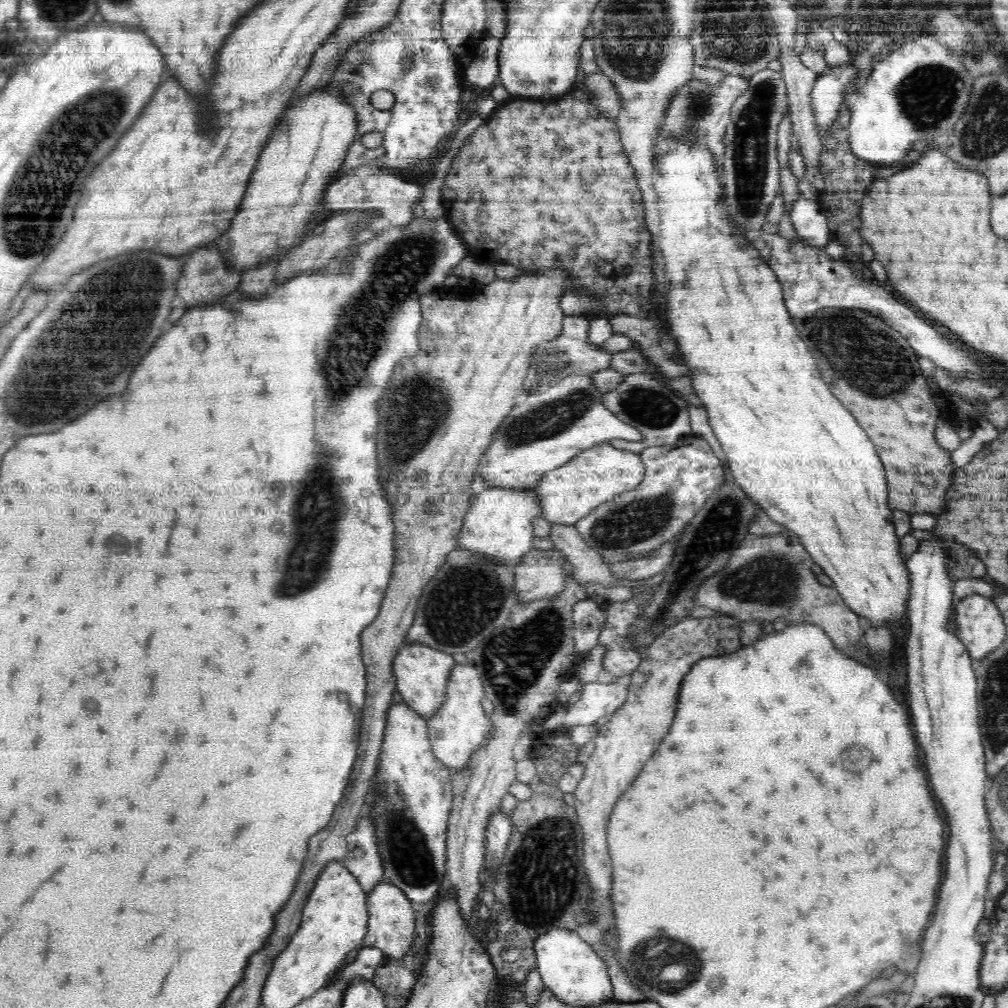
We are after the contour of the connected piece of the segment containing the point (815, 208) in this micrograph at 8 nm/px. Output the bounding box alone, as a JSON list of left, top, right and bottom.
[789,196,832,248]

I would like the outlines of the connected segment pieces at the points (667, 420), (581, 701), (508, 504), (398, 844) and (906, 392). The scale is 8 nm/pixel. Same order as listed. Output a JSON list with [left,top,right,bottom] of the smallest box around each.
[[602,373,691,454],[541,680,627,730],[456,487,543,567],[363,703,452,904],[798,307,955,518]]

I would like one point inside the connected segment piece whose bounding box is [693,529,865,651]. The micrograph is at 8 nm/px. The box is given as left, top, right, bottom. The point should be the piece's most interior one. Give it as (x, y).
(768, 577)

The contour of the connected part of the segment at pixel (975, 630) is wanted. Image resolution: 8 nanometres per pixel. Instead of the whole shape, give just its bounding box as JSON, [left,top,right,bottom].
[954,595,1006,660]

